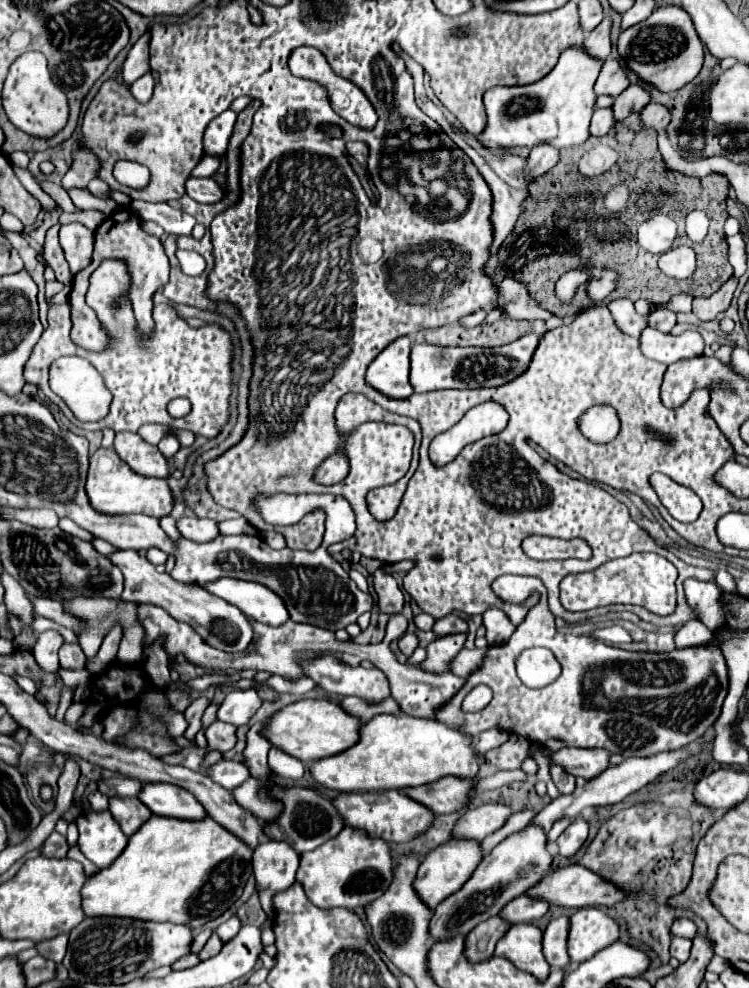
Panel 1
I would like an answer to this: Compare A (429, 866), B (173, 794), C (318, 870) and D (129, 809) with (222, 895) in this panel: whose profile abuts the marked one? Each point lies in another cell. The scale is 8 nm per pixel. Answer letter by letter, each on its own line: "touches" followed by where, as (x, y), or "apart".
A: apart
B: touches (178, 817)
C: apart
D: touches (140, 826)

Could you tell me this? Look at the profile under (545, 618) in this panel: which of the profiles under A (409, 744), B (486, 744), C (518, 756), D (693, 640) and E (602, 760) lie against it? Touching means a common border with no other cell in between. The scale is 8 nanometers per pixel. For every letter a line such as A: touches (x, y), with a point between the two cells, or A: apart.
A: touches (456, 727)
B: touches (493, 728)
C: touches (521, 736)
D: touches (696, 646)
E: touches (583, 748)

